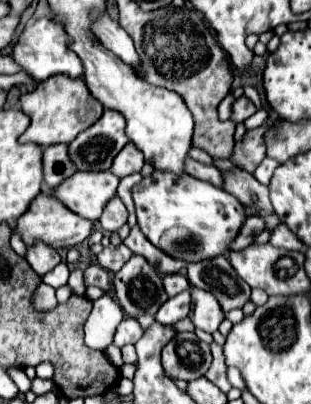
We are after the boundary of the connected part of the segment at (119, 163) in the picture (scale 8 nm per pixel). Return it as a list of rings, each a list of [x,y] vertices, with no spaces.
[[[126,143],[126,147],[118,153],[118,157],[114,159],[110,171],[114,175],[120,175],[126,177],[126,175],[132,175],[132,173],[138,173],[140,169],[144,167],[144,155],[132,145],[132,143]]]

